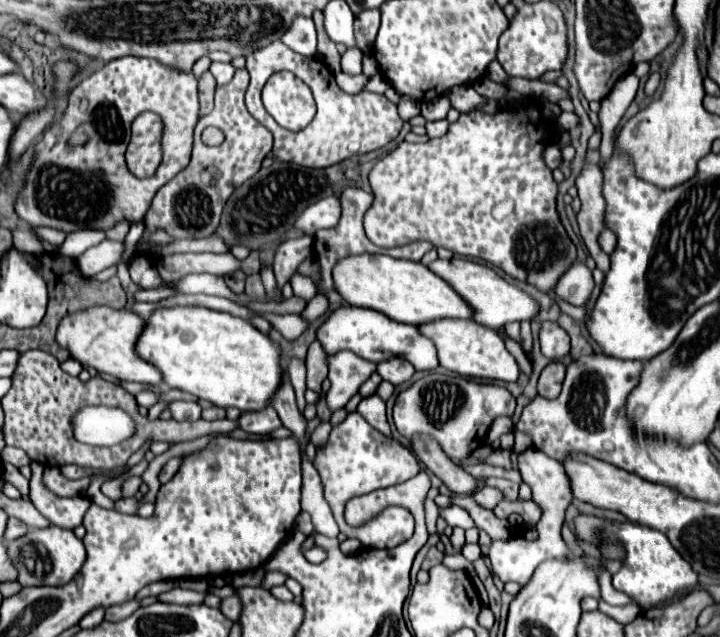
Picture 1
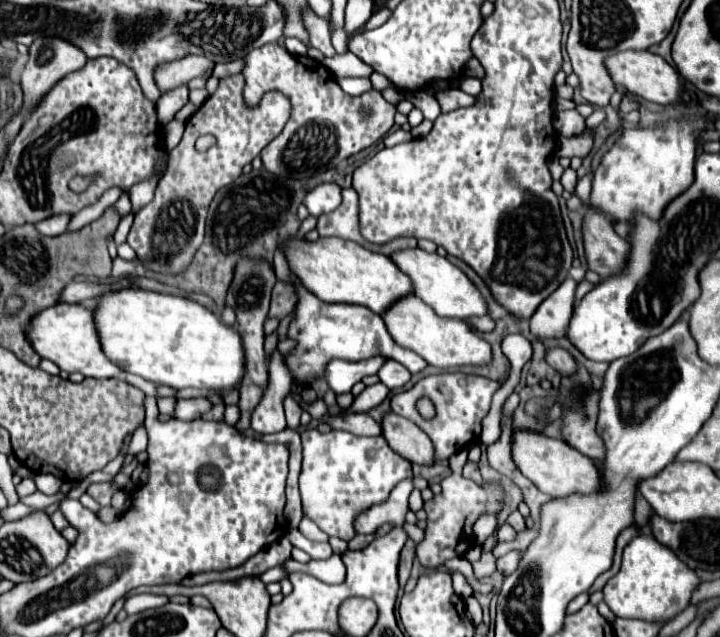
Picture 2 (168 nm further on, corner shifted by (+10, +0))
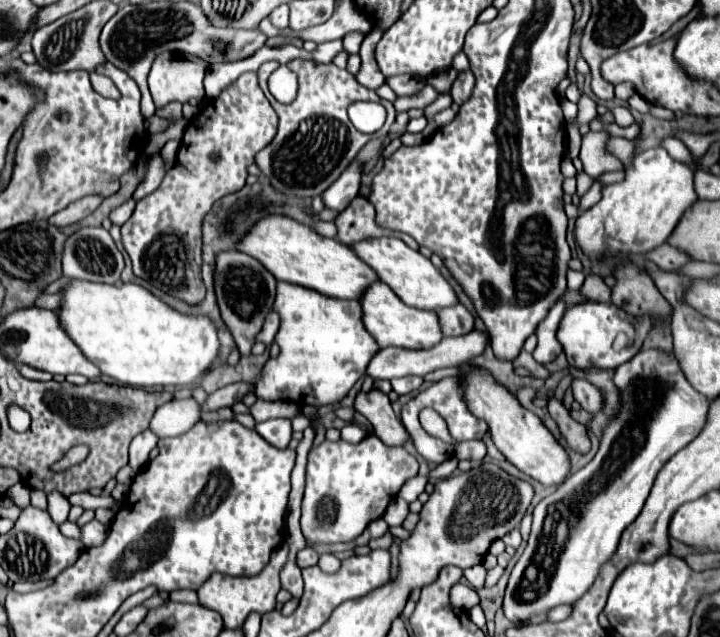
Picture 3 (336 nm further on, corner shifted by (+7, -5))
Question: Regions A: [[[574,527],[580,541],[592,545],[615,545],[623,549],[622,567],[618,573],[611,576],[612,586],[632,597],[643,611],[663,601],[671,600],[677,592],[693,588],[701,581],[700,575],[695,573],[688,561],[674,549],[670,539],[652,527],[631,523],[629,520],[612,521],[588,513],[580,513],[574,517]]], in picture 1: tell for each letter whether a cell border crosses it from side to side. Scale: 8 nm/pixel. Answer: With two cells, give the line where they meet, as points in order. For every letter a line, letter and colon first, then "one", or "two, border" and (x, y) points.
A: one

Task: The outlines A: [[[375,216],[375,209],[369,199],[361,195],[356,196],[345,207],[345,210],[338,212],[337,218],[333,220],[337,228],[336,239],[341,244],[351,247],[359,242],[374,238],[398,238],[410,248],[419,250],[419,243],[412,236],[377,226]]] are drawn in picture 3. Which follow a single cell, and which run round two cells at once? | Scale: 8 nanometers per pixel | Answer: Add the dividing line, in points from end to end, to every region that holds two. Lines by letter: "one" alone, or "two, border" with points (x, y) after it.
A: one

